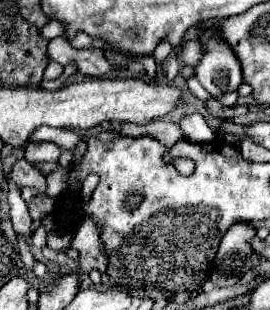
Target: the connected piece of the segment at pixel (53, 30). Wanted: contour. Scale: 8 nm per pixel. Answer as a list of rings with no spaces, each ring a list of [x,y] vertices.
[[[51,19],[51,21],[41,29],[41,33],[43,33],[43,37],[45,37],[45,39],[55,39],[57,35],[63,35],[63,33],[65,33],[65,27],[63,27],[63,23],[61,23],[61,21]]]

